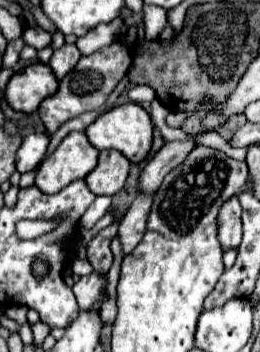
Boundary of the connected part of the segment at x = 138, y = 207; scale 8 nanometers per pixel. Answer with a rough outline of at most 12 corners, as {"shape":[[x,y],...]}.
{"shape":[[139,194],[119,226],[123,252],[143,240],[153,194]]}

